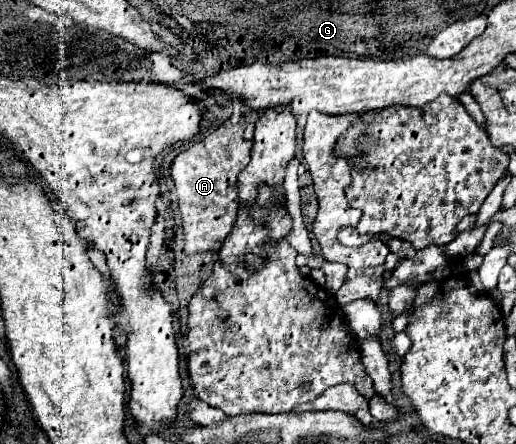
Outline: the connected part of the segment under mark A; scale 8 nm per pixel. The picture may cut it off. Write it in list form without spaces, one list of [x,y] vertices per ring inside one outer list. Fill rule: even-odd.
[[[239,116],[237,122],[233,118],[225,120],[213,132],[205,134],[199,142],[187,146],[181,154],[177,154],[175,160],[169,166],[169,178],[175,184],[179,212],[181,212],[181,220],[183,220],[183,240],[185,240],[183,252],[185,254],[219,252],[219,248],[223,246],[223,240],[229,236],[229,232],[233,230],[233,226],[237,222],[239,210],[245,208],[245,204],[239,198],[239,180],[237,180],[237,176],[249,162],[253,142],[243,138],[243,128],[245,128],[245,116]]]

